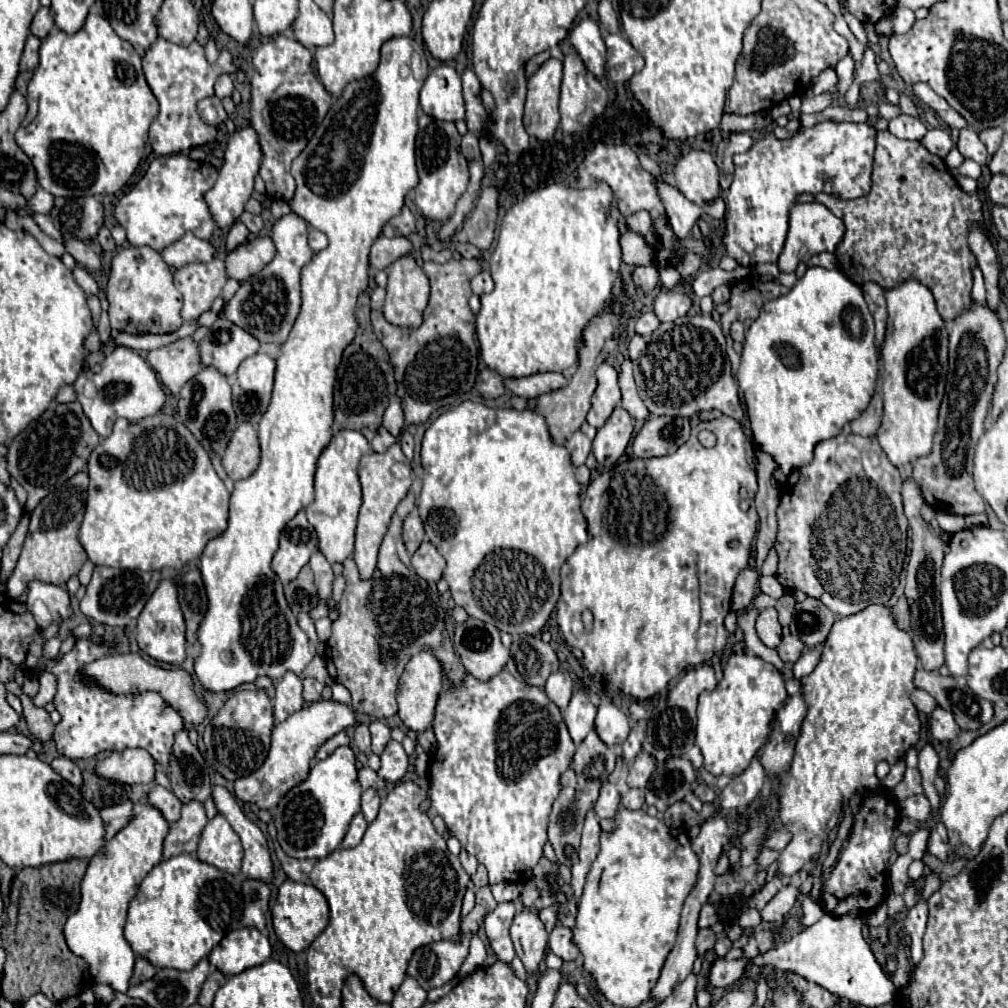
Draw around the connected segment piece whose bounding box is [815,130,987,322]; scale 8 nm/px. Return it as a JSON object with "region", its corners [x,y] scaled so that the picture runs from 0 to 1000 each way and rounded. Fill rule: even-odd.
{"region":[[[882,129],[870,131],[864,190],[848,198],[832,198],[822,192],[811,192],[809,198],[820,204],[838,222],[838,234],[830,244],[828,254],[832,260],[832,268],[848,282],[868,280],[876,288],[882,288],[906,276],[924,288],[930,300],[930,308],[938,319],[947,317],[951,312],[963,306],[965,266],[969,264],[969,256],[959,242],[959,234],[965,224],[979,230],[973,208],[975,200],[971,198],[969,190],[955,190],[949,179],[941,173],[936,157],[924,153],[914,141],[888,137]]]}

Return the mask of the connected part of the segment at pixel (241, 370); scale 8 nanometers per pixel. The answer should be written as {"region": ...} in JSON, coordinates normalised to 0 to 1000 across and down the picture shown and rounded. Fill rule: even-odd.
{"region":[[[259,349],[241,357],[235,365],[231,375],[231,405],[239,419],[257,421],[269,397],[271,371],[273,357]]]}

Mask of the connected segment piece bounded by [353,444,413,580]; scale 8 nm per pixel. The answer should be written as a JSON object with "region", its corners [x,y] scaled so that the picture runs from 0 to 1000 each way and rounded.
{"region":[[[390,440],[382,450],[370,448],[370,450],[360,452],[358,458],[356,458],[354,470],[356,470],[356,478],[358,478],[358,484],[360,484],[360,500],[358,500],[358,506],[356,506],[356,518],[354,518],[354,526],[352,526],[350,554],[354,558],[358,575],[364,575],[372,567],[374,548],[376,548],[378,536],[380,536],[380,532],[386,524],[388,512],[390,512],[394,500],[404,492],[404,488],[408,484],[410,466],[408,466],[408,458],[398,448],[398,442]]]}

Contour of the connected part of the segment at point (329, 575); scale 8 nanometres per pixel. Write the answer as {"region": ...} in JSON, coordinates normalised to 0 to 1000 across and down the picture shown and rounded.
{"region":[[[313,546],[313,550],[309,552],[309,563],[311,563],[311,569],[313,569],[313,579],[316,583],[316,593],[322,595],[328,591],[328,577],[330,577],[330,565],[328,565],[328,560],[324,558],[324,554]]]}

